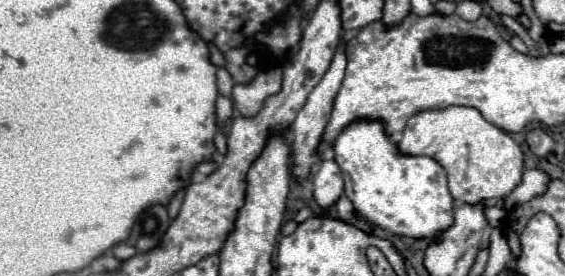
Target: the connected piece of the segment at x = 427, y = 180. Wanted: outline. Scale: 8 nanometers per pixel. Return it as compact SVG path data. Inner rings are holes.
M354 120L334 140L334 160L342 170L344 194L352 200L358 214L368 218L372 224L410 238L436 236L452 222L452 196L446 186L444 168L428 156L408 156L398 152L398 146L390 140L386 126L380 120Z

